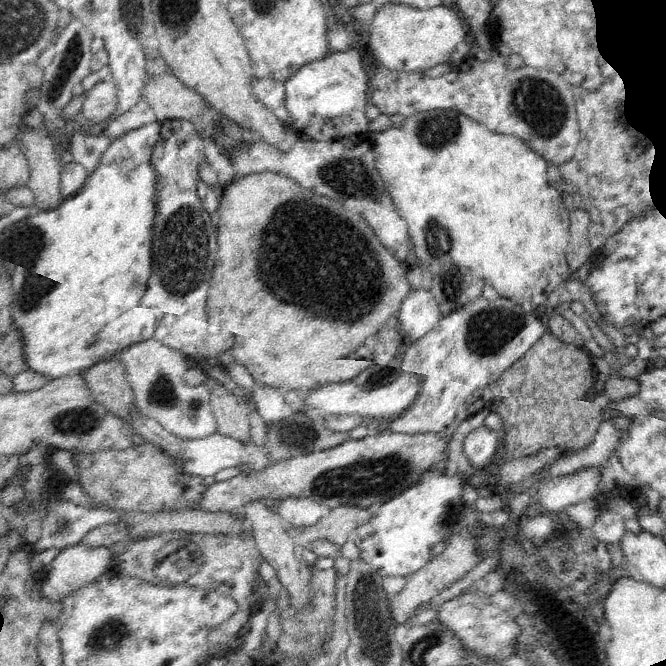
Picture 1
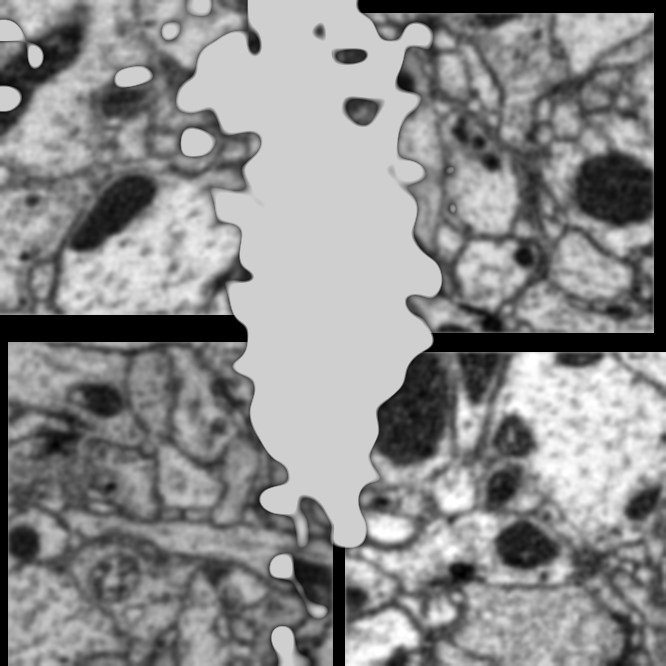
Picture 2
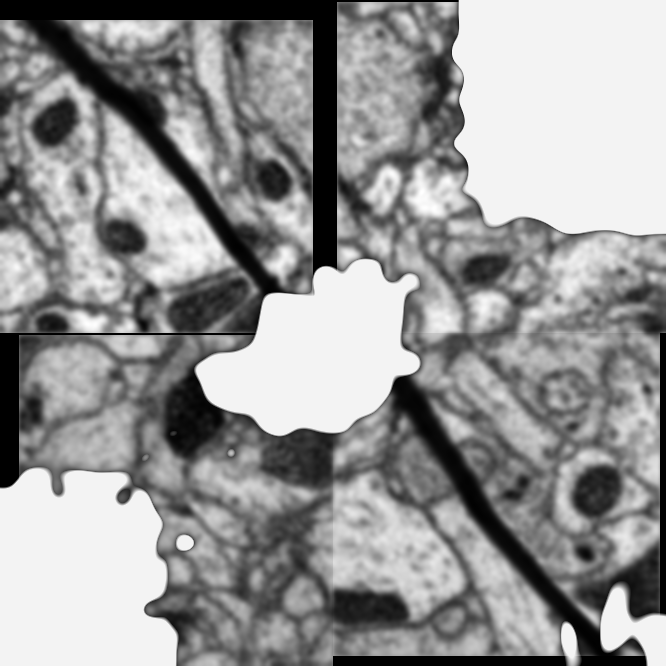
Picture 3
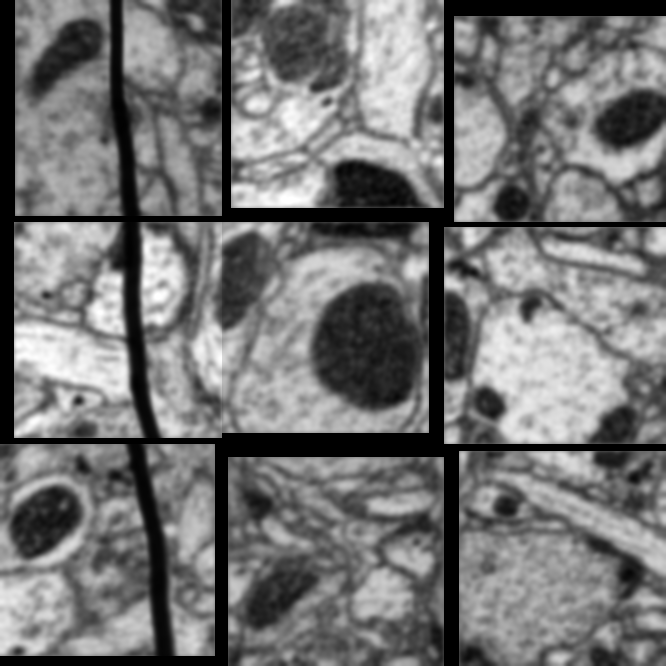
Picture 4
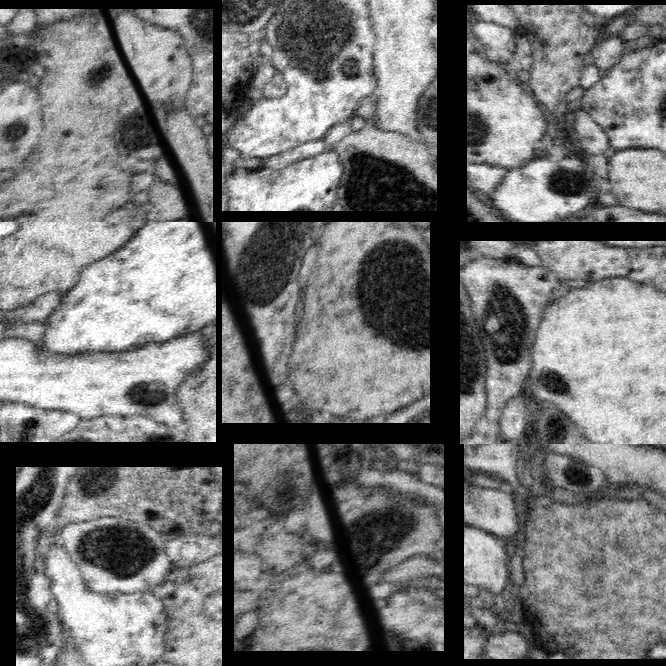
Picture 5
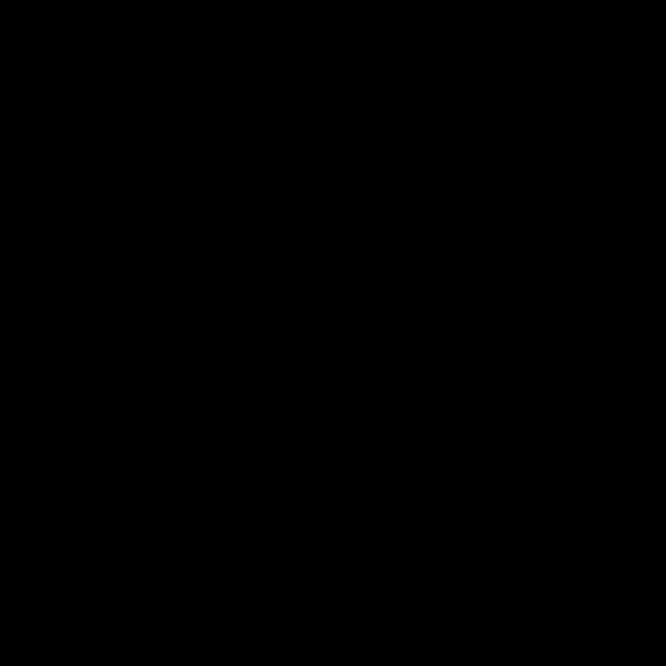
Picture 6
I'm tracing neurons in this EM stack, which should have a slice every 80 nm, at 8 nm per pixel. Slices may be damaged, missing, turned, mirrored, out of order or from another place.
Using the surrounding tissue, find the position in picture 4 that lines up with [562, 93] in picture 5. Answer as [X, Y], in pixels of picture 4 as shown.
[526, 96]

